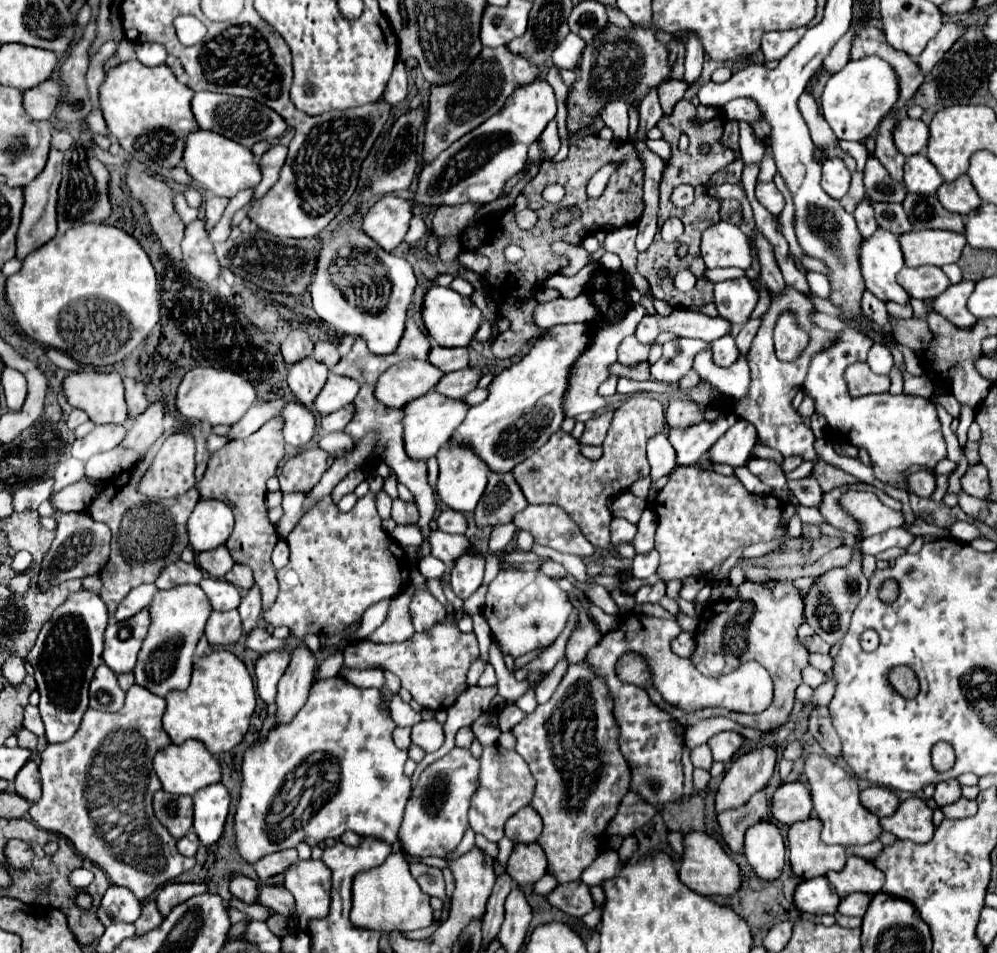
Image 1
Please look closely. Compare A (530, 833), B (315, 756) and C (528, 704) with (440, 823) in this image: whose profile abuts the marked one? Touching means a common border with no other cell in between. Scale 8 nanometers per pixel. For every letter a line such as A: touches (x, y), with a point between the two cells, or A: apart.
A: apart
B: touches (403, 812)
C: apart

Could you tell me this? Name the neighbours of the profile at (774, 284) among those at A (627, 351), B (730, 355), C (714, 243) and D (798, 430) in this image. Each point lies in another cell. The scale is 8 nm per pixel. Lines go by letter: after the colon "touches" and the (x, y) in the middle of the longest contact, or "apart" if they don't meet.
A: apart
B: apart
C: touches (754, 248)
D: touches (779, 292)

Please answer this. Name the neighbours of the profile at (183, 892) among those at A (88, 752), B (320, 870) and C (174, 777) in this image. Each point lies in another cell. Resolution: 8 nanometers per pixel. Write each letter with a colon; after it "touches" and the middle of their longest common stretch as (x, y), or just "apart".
A: touches (159, 888)
B: apart
C: apart

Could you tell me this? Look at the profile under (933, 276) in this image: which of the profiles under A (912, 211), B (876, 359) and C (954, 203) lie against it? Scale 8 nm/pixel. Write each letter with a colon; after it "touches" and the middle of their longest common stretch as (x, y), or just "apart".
A: apart
B: apart
C: apart

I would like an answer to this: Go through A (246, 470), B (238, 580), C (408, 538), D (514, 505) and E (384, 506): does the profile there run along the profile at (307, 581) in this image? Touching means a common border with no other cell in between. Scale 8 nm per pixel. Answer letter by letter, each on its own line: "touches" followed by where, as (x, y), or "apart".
A: touches (277, 593)
B: apart
C: touches (397, 542)
D: apart
E: touches (376, 507)

